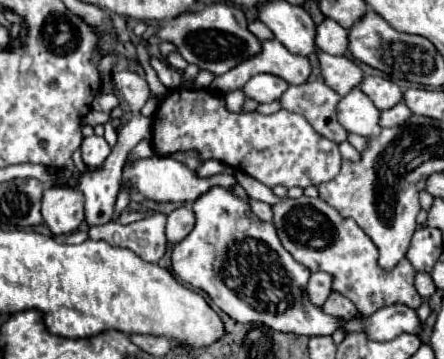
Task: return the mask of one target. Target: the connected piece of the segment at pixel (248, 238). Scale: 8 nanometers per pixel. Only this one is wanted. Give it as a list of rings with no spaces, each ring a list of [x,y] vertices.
[[[221,186],[211,188],[207,194],[197,198],[193,202],[193,212],[195,212],[195,228],[191,234],[181,240],[179,244],[173,246],[171,262],[173,262],[173,272],[189,286],[203,290],[211,296],[211,300],[231,318],[237,322],[261,322],[267,324],[269,328],[285,334],[297,334],[297,336],[331,336],[335,330],[347,332],[363,332],[367,338],[375,342],[385,342],[393,340],[399,334],[411,332],[419,334],[421,324],[417,318],[417,312],[413,308],[407,308],[403,304],[391,304],[379,308],[371,316],[357,314],[353,318],[339,318],[327,314],[321,306],[315,306],[307,294],[307,282],[309,282],[309,270],[303,268],[303,264],[295,262],[293,256],[283,248],[283,244],[277,238],[275,226],[271,222],[259,220],[249,204],[245,204],[241,198],[237,198],[231,190],[225,190]]]

